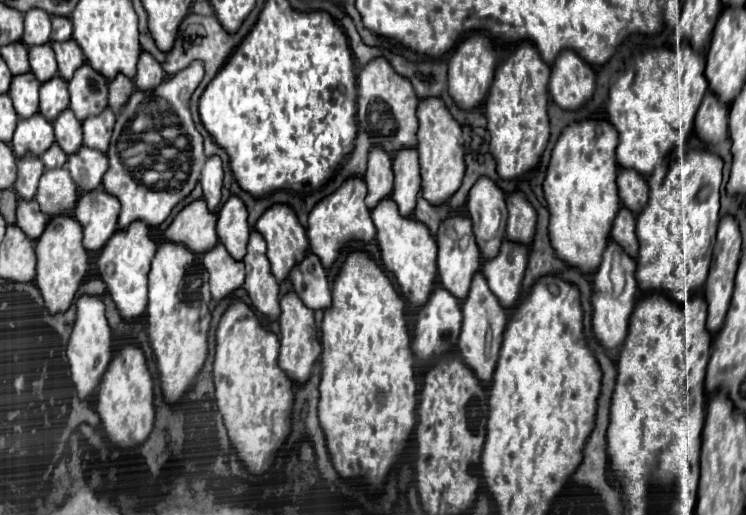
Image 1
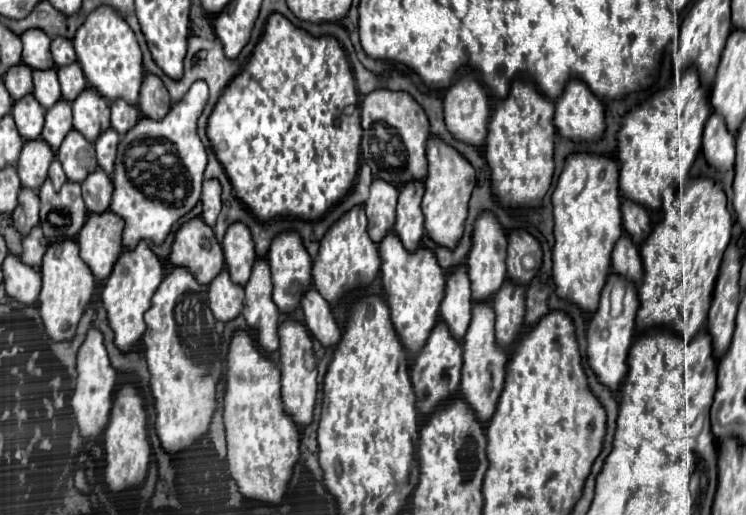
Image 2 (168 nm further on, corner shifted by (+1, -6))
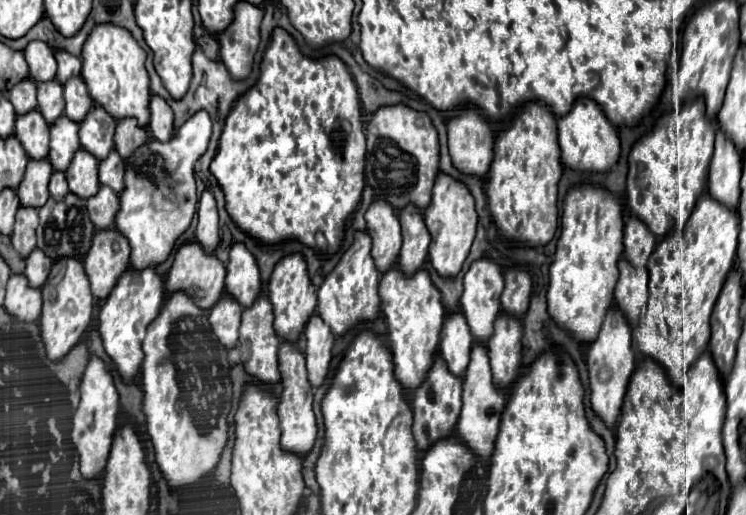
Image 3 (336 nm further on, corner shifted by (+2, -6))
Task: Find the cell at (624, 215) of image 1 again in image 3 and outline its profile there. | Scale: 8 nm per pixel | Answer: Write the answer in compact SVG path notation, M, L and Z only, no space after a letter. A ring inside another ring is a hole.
M620 258L618 270L620 270L620 278L616 282L614 302L626 314L628 322L636 326L638 316L646 308L648 272L642 266L630 264L626 258Z

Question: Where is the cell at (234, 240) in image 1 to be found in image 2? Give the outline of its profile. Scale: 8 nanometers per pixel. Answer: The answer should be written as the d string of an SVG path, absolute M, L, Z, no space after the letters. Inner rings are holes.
M235 222L229 226L223 240L223 254L231 280L239 286L245 286L249 282L253 264L257 260L253 238L245 224Z

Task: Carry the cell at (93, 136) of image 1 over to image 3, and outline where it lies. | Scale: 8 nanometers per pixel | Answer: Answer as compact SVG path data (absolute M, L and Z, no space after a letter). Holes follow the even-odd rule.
M112 150L104 160L100 160L98 166L98 176L100 184L110 186L114 192L122 190L122 170L124 170L124 160L116 150Z

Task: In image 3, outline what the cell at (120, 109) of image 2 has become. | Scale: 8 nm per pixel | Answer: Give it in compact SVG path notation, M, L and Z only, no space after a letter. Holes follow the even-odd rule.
M134 118L118 120L114 144L122 158L126 158L126 154L130 154L130 150L134 150L134 146L138 146L138 142L146 142L146 138L148 138L148 130L144 130Z

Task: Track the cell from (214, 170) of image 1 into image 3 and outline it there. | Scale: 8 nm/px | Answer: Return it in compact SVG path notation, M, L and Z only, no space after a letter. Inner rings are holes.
M206 188L200 198L200 208L198 208L198 228L196 228L196 240L204 246L204 250L214 252L218 246L218 210L216 210L216 200L214 194Z

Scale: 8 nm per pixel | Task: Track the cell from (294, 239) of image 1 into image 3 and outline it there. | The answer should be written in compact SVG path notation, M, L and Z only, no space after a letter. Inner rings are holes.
M288 254L276 266L268 282L268 296L274 306L274 330L288 342L296 342L304 324L316 310L316 288L310 282L302 254Z

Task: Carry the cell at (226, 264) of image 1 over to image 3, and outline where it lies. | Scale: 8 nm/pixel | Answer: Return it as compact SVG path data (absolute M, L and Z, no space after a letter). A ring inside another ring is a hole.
M222 294L222 298L210 308L210 326L226 348L236 346L240 314L242 314L240 302L230 294Z

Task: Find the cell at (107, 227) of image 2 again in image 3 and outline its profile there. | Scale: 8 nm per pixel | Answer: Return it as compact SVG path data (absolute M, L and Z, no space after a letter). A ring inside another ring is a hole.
M116 228L98 230L84 258L84 270L90 278L92 294L98 300L104 300L118 282L120 274L128 270L128 266L130 266L128 240Z

